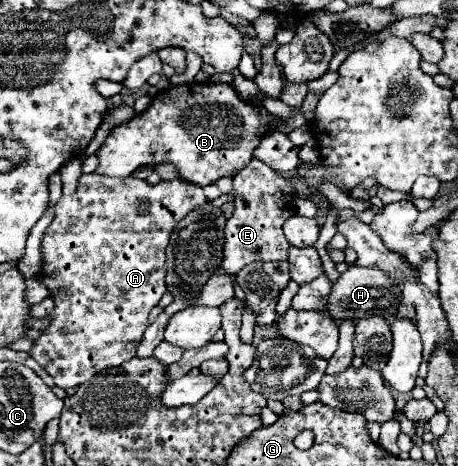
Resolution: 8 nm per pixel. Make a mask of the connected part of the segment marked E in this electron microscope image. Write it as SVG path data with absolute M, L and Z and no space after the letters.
M253 158L241 172L233 178L235 190L235 212L227 220L225 228L225 248L223 248L223 272L237 274L243 266L257 262L257 260L285 260L289 242L283 236L283 222L295 214L291 204L293 186L287 184L285 176L263 164L261 160Z

